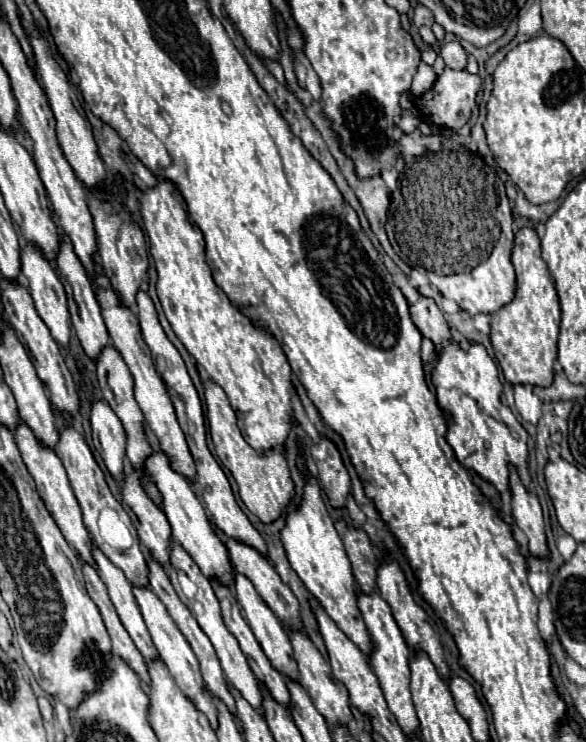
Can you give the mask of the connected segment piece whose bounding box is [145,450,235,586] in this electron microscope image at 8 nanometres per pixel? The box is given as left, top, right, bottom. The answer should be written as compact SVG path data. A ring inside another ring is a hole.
M155 450L153 456L147 458L145 462L145 468L147 472L153 476L161 496L163 496L163 512L171 524L171 530L173 530L173 540L179 542L187 554L195 560L195 564L201 568L201 572L209 578L209 580L217 580L219 584L223 586L233 586L233 580L235 580L235 570L229 562L229 550L227 546L223 544L223 540L215 534L211 522L209 522L209 516L207 516L207 510L205 506L201 504L201 500L195 496L191 484L181 476L177 474L171 464L169 464L169 458L161 452L161 450Z

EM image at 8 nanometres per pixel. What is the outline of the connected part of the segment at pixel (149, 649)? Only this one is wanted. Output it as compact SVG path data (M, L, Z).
M93 546L93 556L95 556L95 562L99 566L99 576L103 578L105 586L109 590L109 598L111 598L127 634L135 642L137 650L143 654L143 658L147 662L159 660L159 652L157 652L155 644L151 642L149 630L145 626L145 620L139 612L137 600L135 600L133 590L131 590L131 584L127 582L123 570L119 570L115 564L111 564L107 560L107 556L101 550L97 550L95 546Z

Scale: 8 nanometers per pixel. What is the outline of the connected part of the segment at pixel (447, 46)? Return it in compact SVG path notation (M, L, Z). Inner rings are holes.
M451 40L451 42L445 42L441 46L441 56L445 60L445 64L449 68L455 68L455 70L461 70L467 66L467 52L463 50L463 46L459 44L459 40Z

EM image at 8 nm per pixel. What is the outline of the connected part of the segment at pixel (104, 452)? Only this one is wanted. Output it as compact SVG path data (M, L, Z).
M107 402L93 404L91 428L93 444L101 454L107 470L117 482L121 482L125 476L125 430Z

